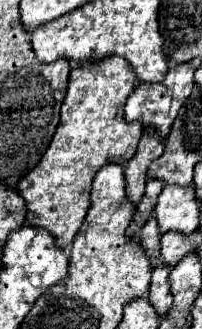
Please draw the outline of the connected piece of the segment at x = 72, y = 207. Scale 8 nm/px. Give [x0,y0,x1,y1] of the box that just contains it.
[18,57,144,247]

